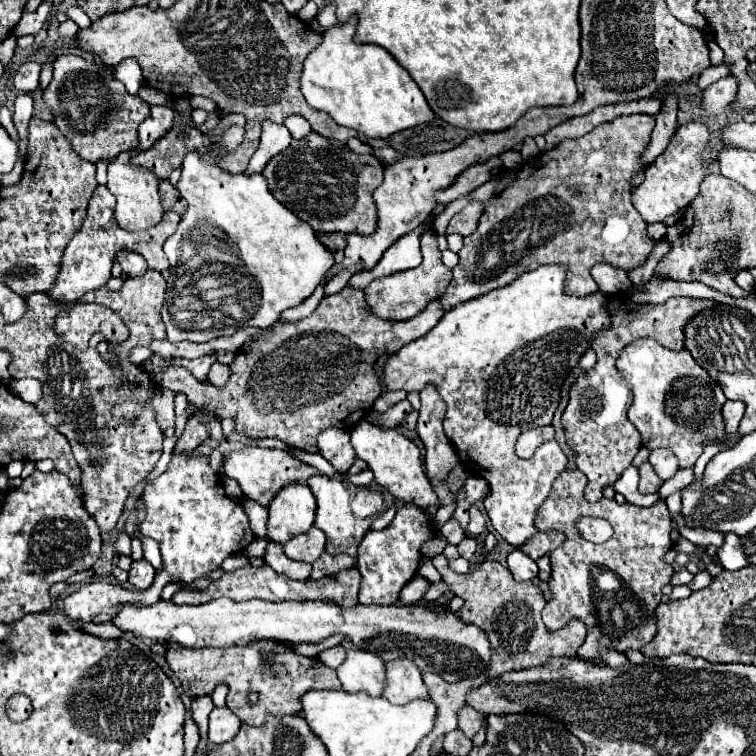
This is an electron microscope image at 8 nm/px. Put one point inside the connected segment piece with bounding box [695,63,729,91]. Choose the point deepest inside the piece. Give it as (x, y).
(713, 74)

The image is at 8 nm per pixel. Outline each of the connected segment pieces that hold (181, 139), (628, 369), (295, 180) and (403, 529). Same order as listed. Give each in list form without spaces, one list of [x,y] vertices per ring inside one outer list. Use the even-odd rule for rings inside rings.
[[[175,125],[165,137],[161,137],[149,151],[131,157],[133,165],[149,169],[157,179],[169,179],[173,169],[181,169],[187,153],[207,147],[203,133],[185,125]]]
[[[639,339],[621,351],[617,359],[617,369],[631,383],[633,405],[629,407],[629,421],[639,429],[643,437],[643,445],[647,449],[667,447],[677,455],[681,467],[693,467],[697,457],[703,453],[703,445],[707,439],[725,437],[721,407],[727,401],[727,397],[723,395],[721,387],[709,377],[709,373],[697,365],[697,361],[691,357],[687,349],[677,353],[665,349],[653,339]]]
[[[309,133],[299,141],[291,141],[291,145],[275,155],[267,167],[263,169],[263,177],[267,177],[271,195],[291,209],[297,217],[307,221],[317,233],[359,233],[369,235],[377,229],[377,207],[373,201],[373,191],[383,181],[383,165],[373,155],[357,155],[345,143],[325,139],[317,133]],[[319,143],[327,143],[323,151],[319,151]]]
[[[403,505],[397,509],[393,523],[383,531],[369,531],[361,545],[359,545],[359,561],[357,569],[361,573],[361,591],[359,603],[361,605],[393,605],[399,599],[399,591],[403,585],[413,579],[421,553],[419,547],[435,535],[435,527],[431,519],[423,513],[423,509],[415,505]]]

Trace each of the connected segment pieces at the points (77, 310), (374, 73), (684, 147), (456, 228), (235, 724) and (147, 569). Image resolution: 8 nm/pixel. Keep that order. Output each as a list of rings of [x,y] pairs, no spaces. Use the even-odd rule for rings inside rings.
[[[79,303],[67,313],[61,313],[57,317],[55,329],[59,329],[59,333],[67,341],[71,341],[77,349],[85,345],[81,337],[87,339],[87,337],[93,337],[95,333],[103,333],[109,345],[119,345],[129,337],[129,331],[121,321],[121,317],[109,307],[103,307],[97,303]]]
[[[351,17],[347,25],[335,25],[323,35],[323,43],[305,59],[301,75],[301,93],[305,95],[305,101],[313,109],[325,111],[337,125],[379,139],[433,121],[435,113],[407,69],[403,69],[383,47],[355,43],[355,25],[355,17]]]
[[[689,123],[675,131],[669,147],[647,167],[645,181],[633,189],[633,205],[647,223],[663,221],[669,215],[675,215],[677,209],[687,207],[697,195],[703,177],[709,175],[705,161],[699,159],[709,141],[709,131],[703,123]]]
[[[471,201],[463,211],[459,211],[459,213],[449,221],[447,235],[451,235],[451,233],[459,233],[459,235],[463,235],[463,237],[465,237],[465,235],[471,235],[471,233],[477,229],[481,211],[483,211],[483,203]]]
[[[227,706],[223,709],[213,709],[209,715],[209,741],[217,745],[231,741],[237,735],[239,725],[239,717],[231,709],[227,709]]]
[[[145,559],[131,563],[129,583],[131,583],[135,589],[139,589],[139,591],[141,591],[141,589],[147,589],[147,587],[153,583],[153,577],[155,577],[155,569],[153,569],[153,565],[149,565]]]

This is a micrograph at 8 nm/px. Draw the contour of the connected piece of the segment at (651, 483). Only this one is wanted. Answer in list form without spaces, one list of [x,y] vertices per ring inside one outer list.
[[[643,463],[639,467],[641,473],[641,481],[639,481],[639,491],[641,493],[657,493],[661,487],[661,479],[657,477],[657,473],[653,471],[651,463]]]

